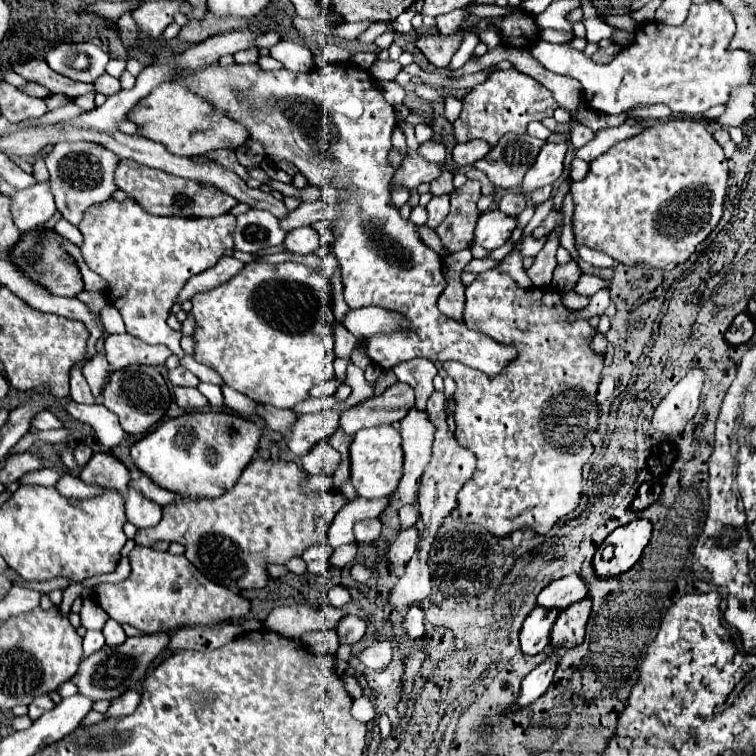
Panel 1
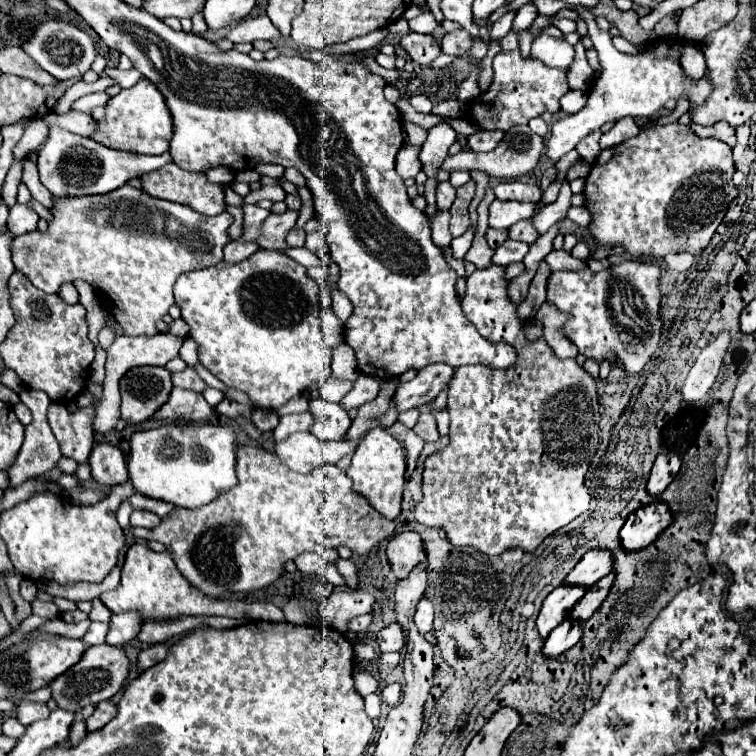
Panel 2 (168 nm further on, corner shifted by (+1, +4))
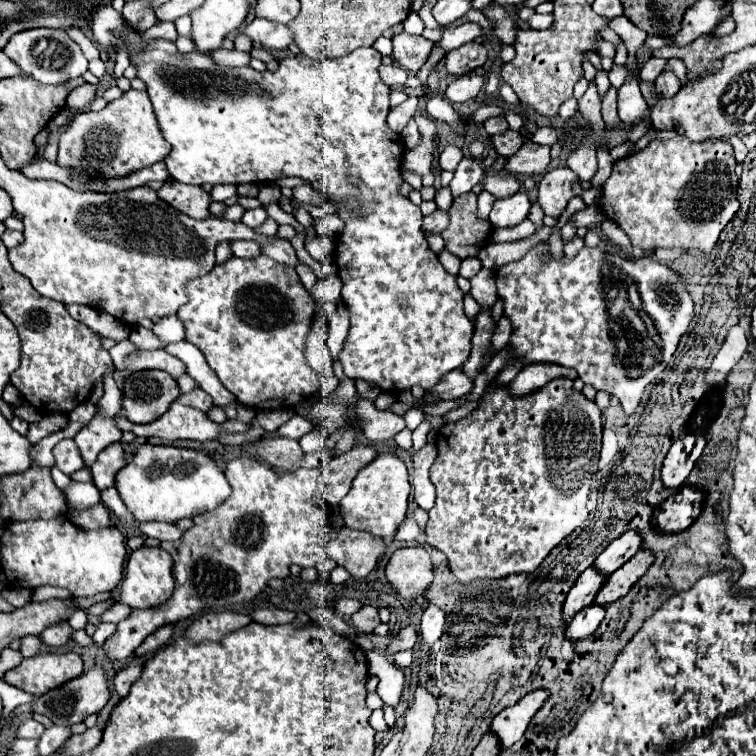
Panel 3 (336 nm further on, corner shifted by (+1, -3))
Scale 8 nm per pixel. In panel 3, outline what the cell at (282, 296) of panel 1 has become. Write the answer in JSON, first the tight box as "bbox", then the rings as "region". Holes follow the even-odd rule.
{"bbox":[178,254,320,410],"region":[[[264,254],[252,260],[232,256],[222,266],[214,266],[206,276],[188,282],[188,296],[188,304],[178,310],[186,328],[186,340],[200,348],[208,366],[240,404],[264,410],[264,406],[280,402],[282,408],[292,408],[320,390],[318,376],[308,368],[304,358],[304,340],[308,336],[308,324],[312,324],[316,302],[302,286],[294,268],[276,264]]]}

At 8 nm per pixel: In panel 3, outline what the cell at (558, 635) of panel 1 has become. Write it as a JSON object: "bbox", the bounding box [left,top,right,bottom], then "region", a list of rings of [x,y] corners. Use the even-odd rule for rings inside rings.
{"bbox":[596,550,654,604],"region":[[[640,550],[632,556],[622,568],[612,572],[604,584],[604,588],[596,596],[596,604],[610,604],[630,592],[630,588],[648,572],[654,562],[654,554],[650,550]]]}

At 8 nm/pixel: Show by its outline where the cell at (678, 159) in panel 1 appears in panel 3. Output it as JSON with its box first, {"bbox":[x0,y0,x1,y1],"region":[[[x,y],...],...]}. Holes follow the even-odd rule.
{"bbox":[600,136,740,252],"region":[[[686,136],[652,140],[642,152],[614,162],[600,208],[628,234],[636,250],[680,246],[710,252],[740,206],[734,168],[734,148],[728,140],[690,142]]]}

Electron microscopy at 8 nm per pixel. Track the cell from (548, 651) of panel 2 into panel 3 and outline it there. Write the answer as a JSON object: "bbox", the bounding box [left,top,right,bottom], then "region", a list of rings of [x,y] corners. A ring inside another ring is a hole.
{"bbox":[566,604,606,642],"region":[[[590,604],[586,608],[582,608],[570,622],[568,630],[566,630],[566,638],[576,642],[582,640],[586,636],[590,636],[602,622],[602,618],[606,616],[606,606],[600,604]]]}

